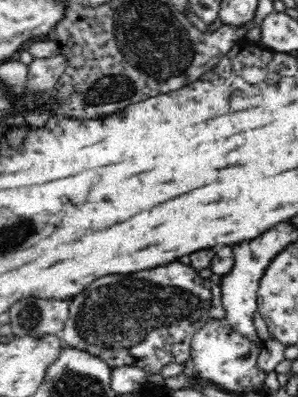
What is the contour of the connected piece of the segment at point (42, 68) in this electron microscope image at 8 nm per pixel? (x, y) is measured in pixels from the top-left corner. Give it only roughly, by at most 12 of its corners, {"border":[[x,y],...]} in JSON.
{"border":[[63,54],[34,58],[28,87],[51,90],[67,68]]}

